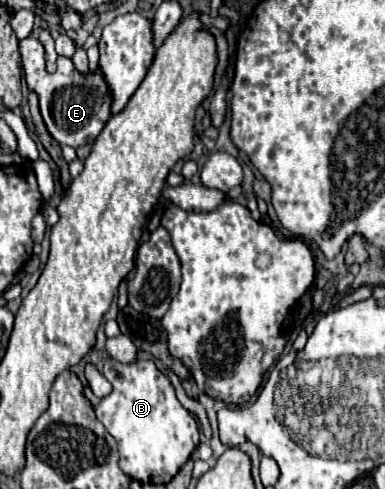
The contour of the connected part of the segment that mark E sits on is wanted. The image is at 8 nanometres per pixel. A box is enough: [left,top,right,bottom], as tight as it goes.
[19,36,111,148]

